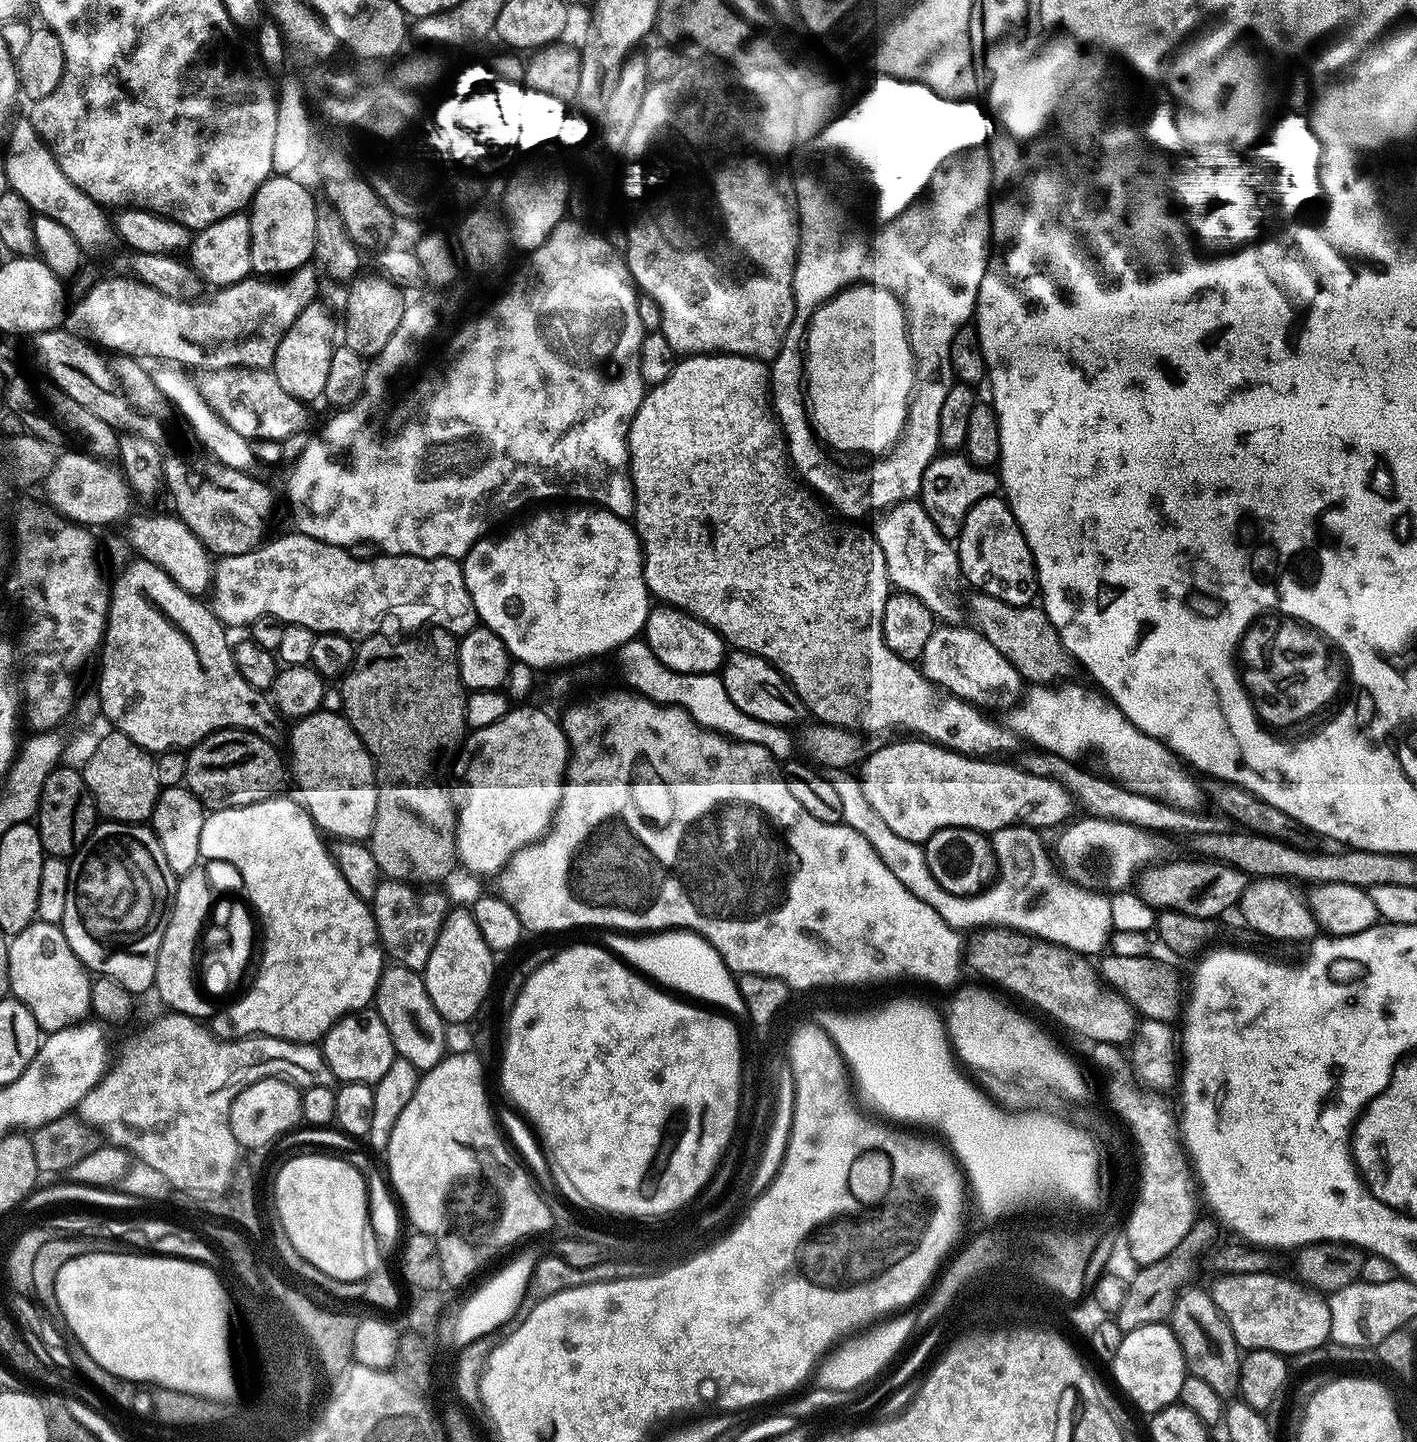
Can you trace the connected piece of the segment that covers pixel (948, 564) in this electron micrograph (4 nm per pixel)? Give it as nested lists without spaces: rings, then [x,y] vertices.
[[[919,499],[897,500],[879,513],[874,527],[878,546],[886,554],[888,582],[893,589],[917,596],[940,618],[944,612],[944,591],[960,576],[960,557],[957,556],[953,541],[948,540],[930,522],[930,514],[920,505]]]

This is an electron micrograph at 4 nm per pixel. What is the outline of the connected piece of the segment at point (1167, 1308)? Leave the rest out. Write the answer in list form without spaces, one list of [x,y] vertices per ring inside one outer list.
[[[1197,1219],[1192,1229],[1186,1234],[1186,1238],[1182,1238],[1182,1242],[1178,1242],[1178,1246],[1174,1246],[1174,1250],[1170,1250],[1170,1254],[1166,1254],[1164,1260],[1145,1264],[1136,1270],[1140,1272],[1130,1276],[1126,1298],[1119,1310],[1114,1313],[1116,1325],[1123,1332],[1129,1332],[1147,1324],[1162,1324],[1171,1317],[1177,1297],[1195,1281],[1192,1279],[1196,1276],[1196,1263],[1215,1246],[1216,1239],[1220,1236],[1216,1226],[1218,1227],[1218,1224],[1215,1219]]]

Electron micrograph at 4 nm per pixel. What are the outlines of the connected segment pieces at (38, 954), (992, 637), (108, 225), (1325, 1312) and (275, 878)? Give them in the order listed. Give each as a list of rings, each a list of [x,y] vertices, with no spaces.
[[[34,922],[17,936],[11,937],[8,945],[11,995],[25,1004],[30,1014],[34,1014],[34,1022],[38,1022],[41,1033],[79,1025],[91,1013],[93,977],[74,950],[70,950],[61,925]]]
[[[983,594],[973,595],[972,620],[977,632],[987,638],[1018,670],[1021,681],[1033,684],[1051,684],[1061,678],[1068,678],[1074,669],[1072,655],[1066,650],[1058,630],[1040,606],[1019,608],[1004,604],[998,598]]]
[[[24,118],[11,125],[10,135],[7,137],[8,149],[4,152],[2,169],[5,172],[7,187],[19,196],[26,198],[28,205],[36,216],[54,218],[74,234],[74,242],[85,253],[100,252],[108,248],[112,240],[117,239],[114,220],[106,211],[103,204],[96,204],[94,198],[90,198],[78,186],[61,172],[53,154],[44,145],[40,135],[34,130],[31,119]]]
[[[1275,1271],[1262,1274],[1224,1274],[1210,1288],[1212,1300],[1229,1323],[1240,1348],[1274,1350],[1285,1358],[1294,1358],[1300,1352],[1324,1348],[1332,1334],[1327,1299],[1299,1279],[1287,1280],[1284,1276],[1276,1275]]]
[[[279,794],[271,800],[254,802],[253,805],[238,806],[237,808],[218,808],[209,811],[202,822],[202,838],[198,842],[200,859],[204,862],[221,860],[230,862],[238,870],[240,880],[244,883],[244,895],[260,925],[264,937],[264,946],[258,952],[258,967],[256,975],[252,977],[246,991],[237,995],[216,1017],[210,1020],[210,1027],[219,1040],[234,1040],[242,1036],[269,1036],[282,1038],[295,1044],[316,1044],[323,1041],[324,1035],[333,1028],[344,1016],[358,1012],[373,1003],[376,987],[386,967],[386,953],[380,947],[380,935],[372,917],[371,907],[354,890],[350,890],[346,878],[342,878],[342,870],[332,861],[329,847],[324,844],[322,833],[317,828],[312,816],[303,803],[287,800],[284,794]]]

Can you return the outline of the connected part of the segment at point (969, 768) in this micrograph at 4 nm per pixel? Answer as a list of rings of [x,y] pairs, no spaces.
[[[923,738],[904,739],[908,740],[900,740],[897,744],[885,743],[876,752],[871,752],[859,765],[858,777],[862,792],[875,812],[890,826],[890,830],[894,830],[894,834],[910,842],[923,844],[943,828],[973,828],[975,832],[991,834],[1011,824],[1026,824],[1030,828],[1045,830],[1055,824],[1063,825],[1073,815],[1072,797],[1053,780],[1038,778],[1014,764],[995,764],[992,758],[961,756],[951,748]]]

